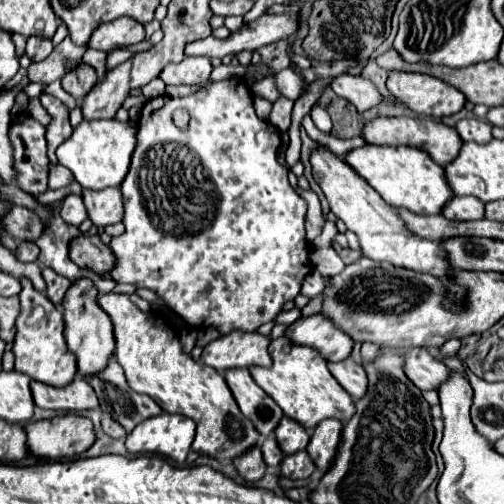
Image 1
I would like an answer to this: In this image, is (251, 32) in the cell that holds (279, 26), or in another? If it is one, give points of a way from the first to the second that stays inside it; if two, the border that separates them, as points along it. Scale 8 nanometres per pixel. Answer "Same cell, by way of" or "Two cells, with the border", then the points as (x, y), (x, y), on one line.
Same cell, by way of (265, 36)

